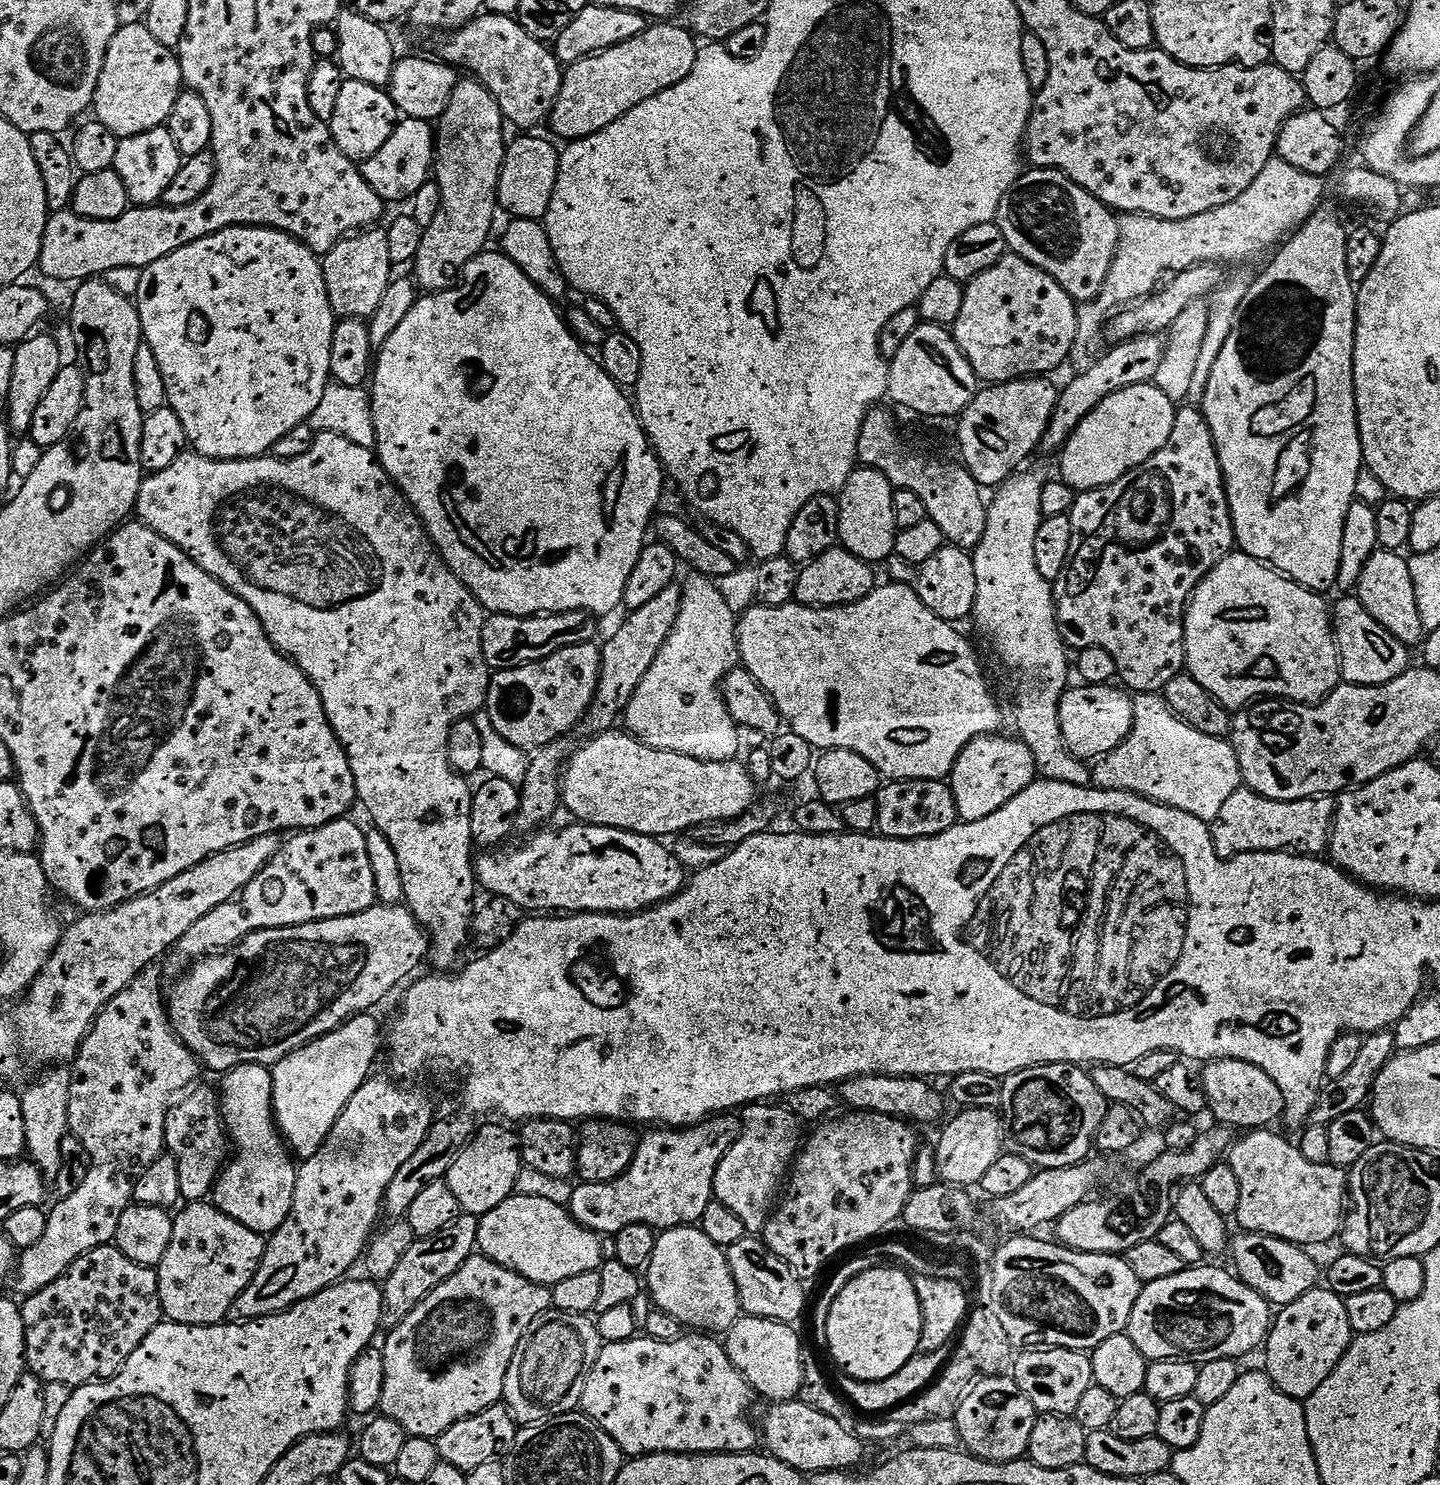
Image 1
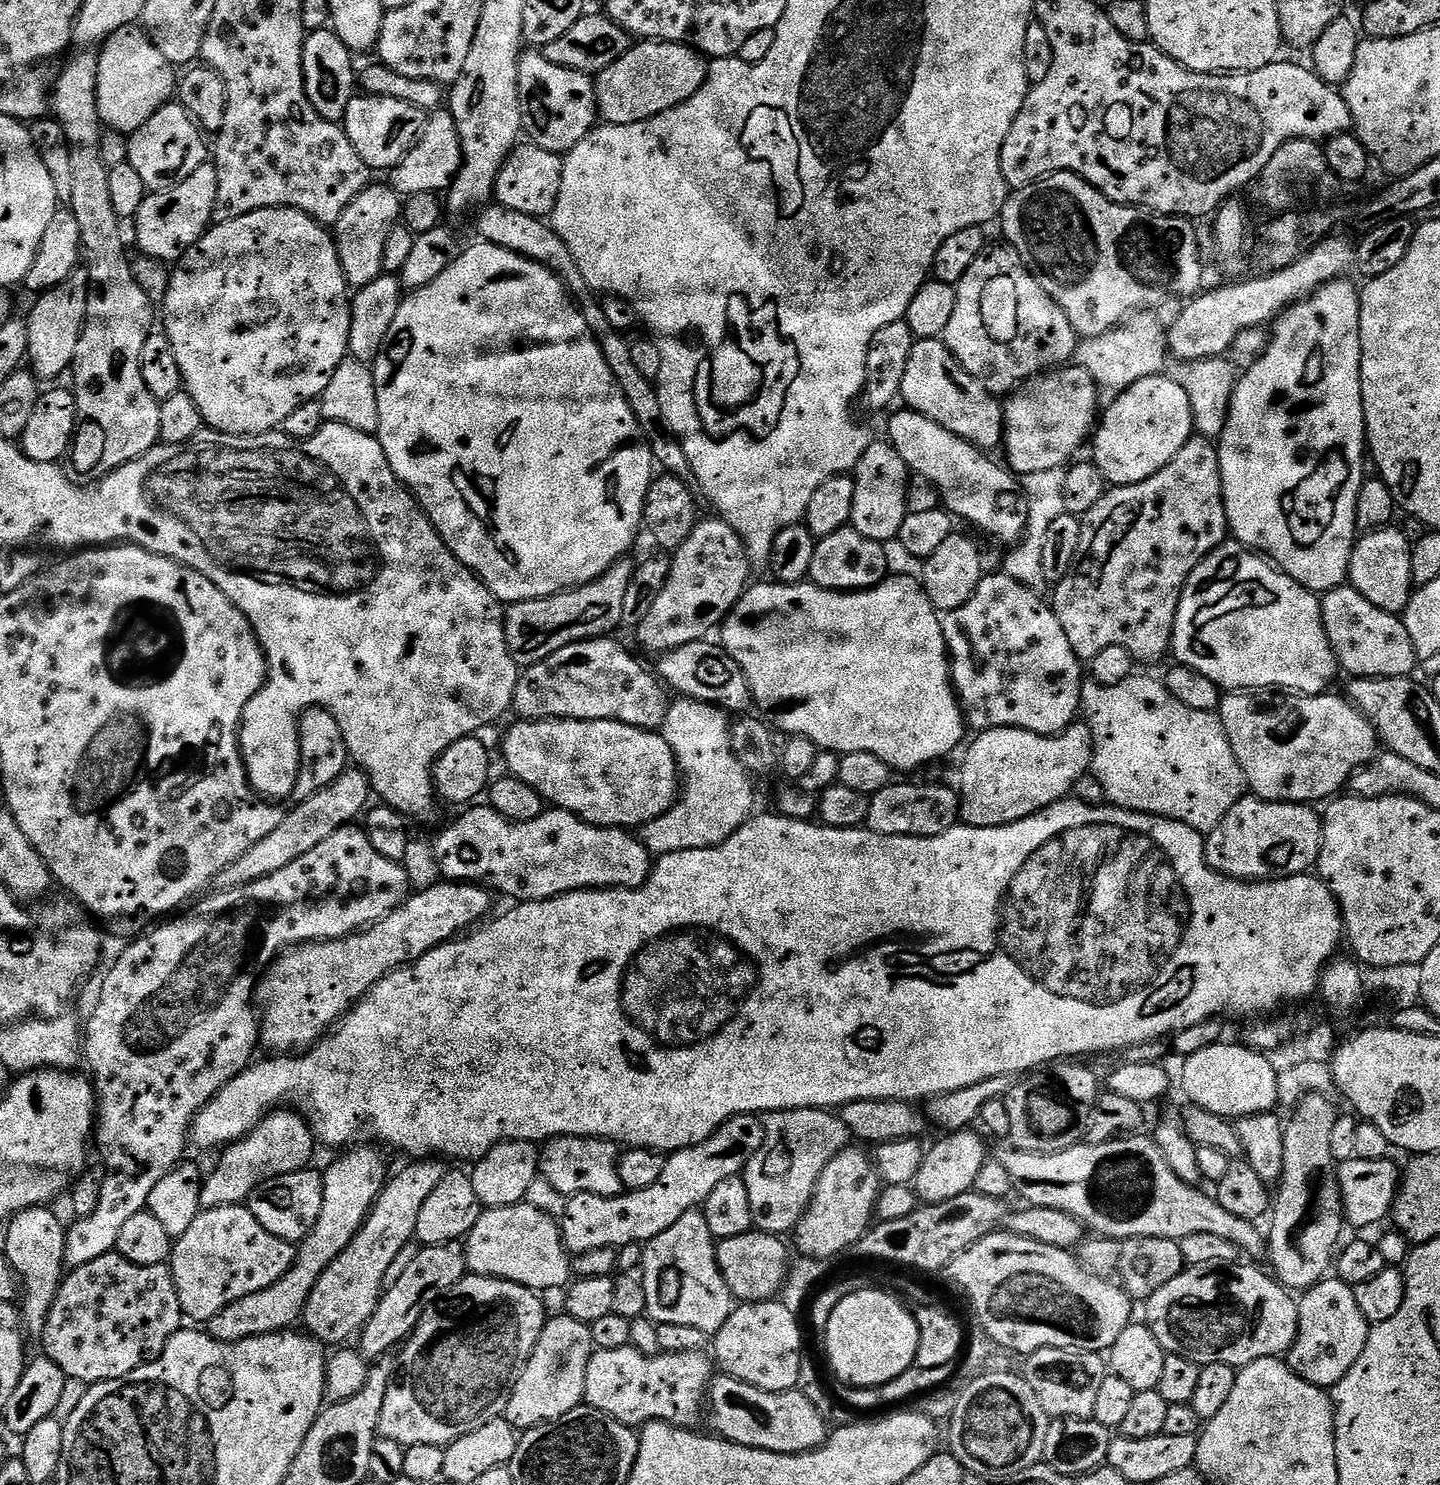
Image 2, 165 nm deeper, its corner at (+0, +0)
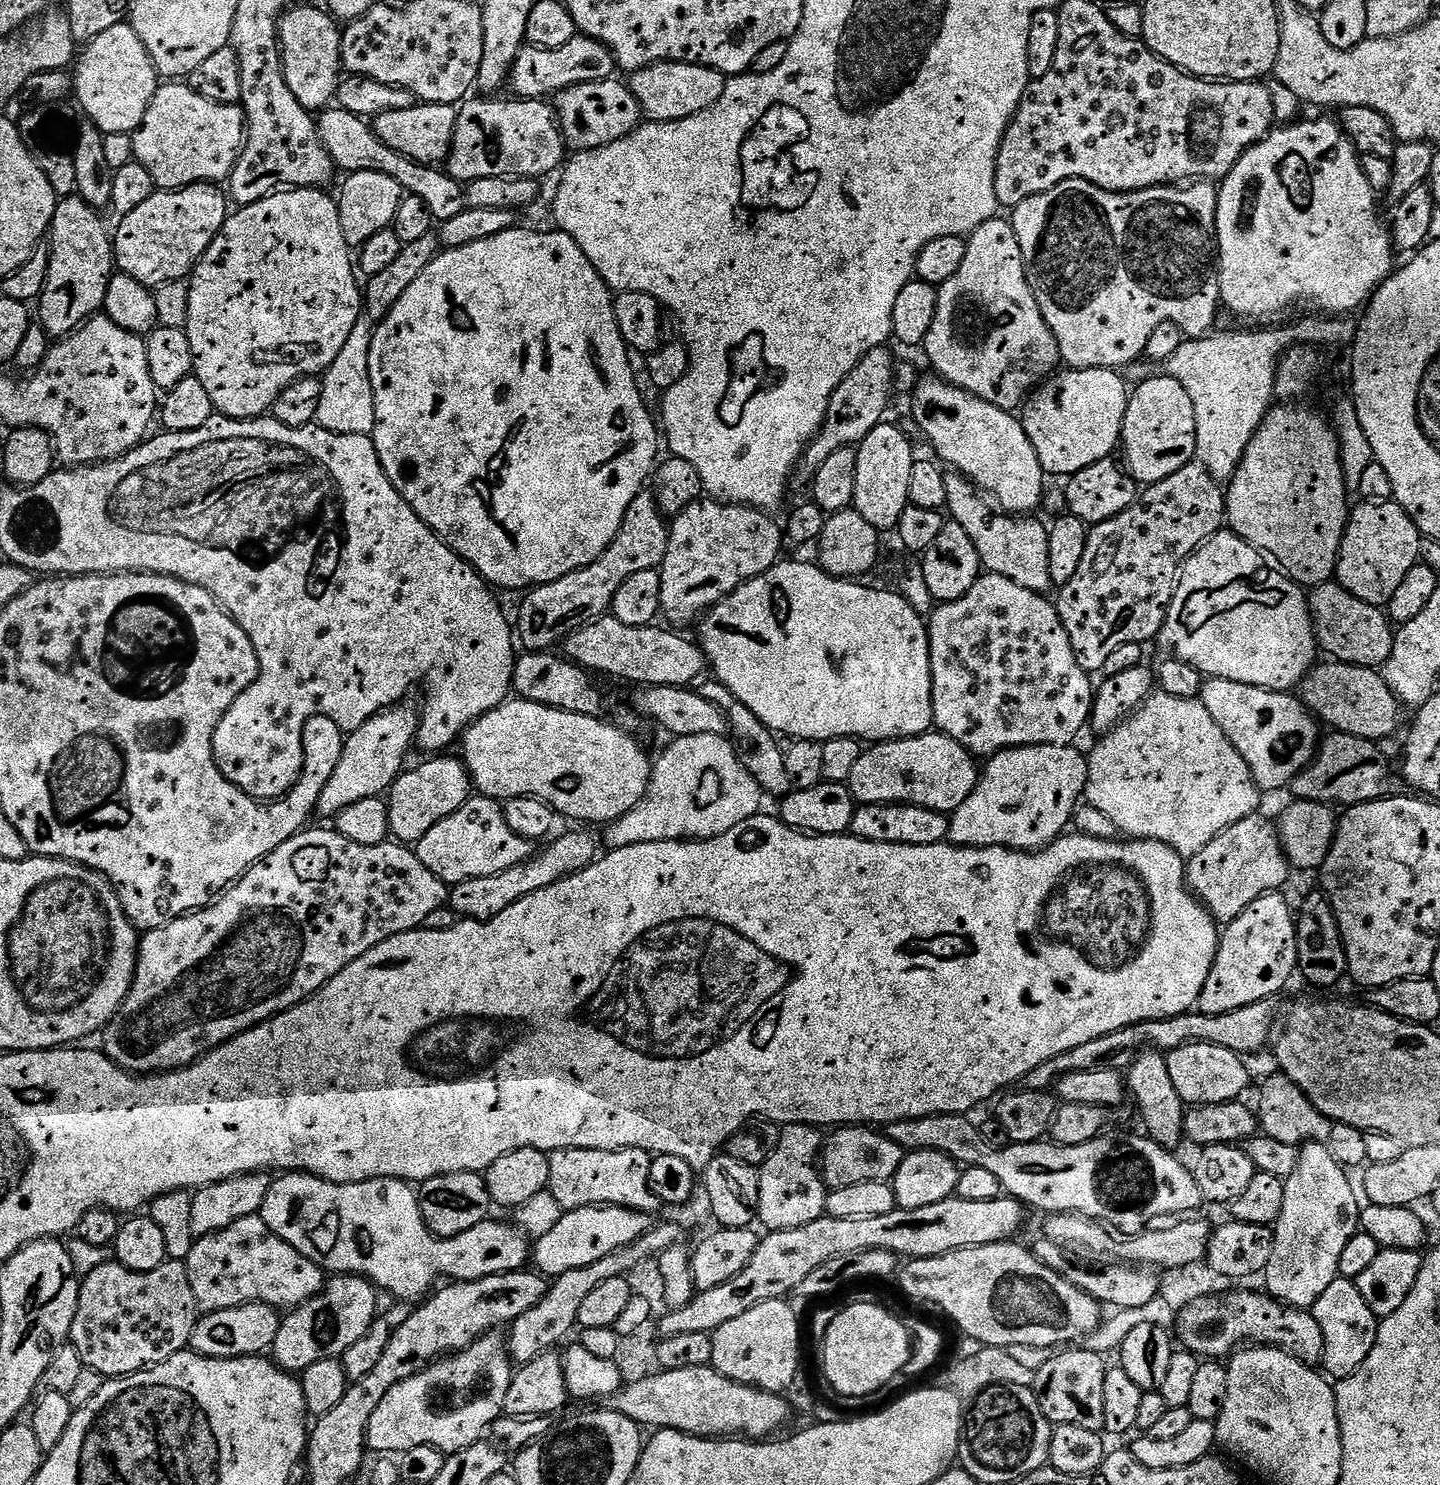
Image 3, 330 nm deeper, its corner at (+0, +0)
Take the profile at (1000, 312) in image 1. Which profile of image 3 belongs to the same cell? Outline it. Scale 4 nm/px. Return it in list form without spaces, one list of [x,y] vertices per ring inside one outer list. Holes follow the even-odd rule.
[[[1003,218],[988,220],[971,232],[967,237],[967,242],[966,258],[962,258],[962,266],[958,266],[958,274],[954,274],[954,278],[950,278],[946,283],[939,285],[938,310],[934,310],[934,323],[930,326],[930,334],[926,334],[922,351],[928,355],[929,362],[936,367],[935,375],[937,377],[947,380],[955,388],[966,390],[970,394],[974,394],[1002,410],[1012,412],[1023,405],[1026,397],[1033,389],[1043,384],[1045,380],[1049,379],[1061,367],[1062,361],[1060,359],[1060,351],[1058,350],[1058,342],[1054,338],[1050,326],[1046,326],[1046,322],[1042,318],[1042,310],[1030,290],[1030,282],[1024,269],[1022,246],[1018,246],[1018,234],[1014,234],[1011,223],[1007,219],[1003,220]]]

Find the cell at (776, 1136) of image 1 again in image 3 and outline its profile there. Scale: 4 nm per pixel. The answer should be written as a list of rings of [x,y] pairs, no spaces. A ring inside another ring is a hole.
[[[787,1124],[781,1129],[779,1142],[776,1144],[774,1151],[771,1151],[768,1155],[767,1162],[762,1164],[759,1169],[759,1210],[757,1212],[757,1219],[759,1223],[764,1224],[767,1231],[776,1231],[778,1229],[796,1229],[798,1226],[808,1225],[810,1222],[814,1222],[820,1219],[827,1211],[827,1193],[828,1188],[824,1183],[823,1175],[818,1167],[818,1161],[823,1151],[824,1136],[815,1125],[809,1124]]]

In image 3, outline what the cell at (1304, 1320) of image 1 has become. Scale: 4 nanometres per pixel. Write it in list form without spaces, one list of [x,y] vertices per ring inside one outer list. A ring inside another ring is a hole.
[[[1343,1278],[1330,1282],[1330,1286],[1326,1286],[1325,1292],[1317,1298],[1310,1311],[1318,1326],[1322,1326],[1323,1371],[1333,1381],[1345,1380],[1347,1376],[1354,1374],[1354,1370],[1358,1370],[1358,1366],[1362,1366],[1362,1362],[1366,1362],[1366,1354],[1374,1350],[1374,1338],[1378,1338],[1380,1320],[1374,1310],[1366,1306],[1366,1298],[1358,1294],[1356,1282]]]

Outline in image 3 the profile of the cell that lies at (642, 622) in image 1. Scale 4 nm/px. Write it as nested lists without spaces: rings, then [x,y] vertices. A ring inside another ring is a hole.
[[[701,498],[693,501],[692,504],[687,505],[674,519],[671,521],[668,530],[668,545],[666,546],[666,558],[659,566],[660,577],[662,578],[662,602],[660,603],[660,610],[663,619],[668,619],[667,623],[672,626],[680,626],[676,624],[688,624],[691,620],[699,621],[701,617],[707,613],[708,609],[714,604],[721,604],[724,599],[728,597],[735,588],[740,587],[745,580],[752,580],[756,576],[761,576],[766,570],[770,570],[781,559],[780,540],[782,544],[782,528],[771,520],[767,511],[742,504],[721,504],[718,500],[711,498]]]

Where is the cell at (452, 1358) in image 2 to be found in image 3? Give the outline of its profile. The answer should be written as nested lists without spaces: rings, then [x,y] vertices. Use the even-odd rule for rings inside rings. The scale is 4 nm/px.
[[[496,1330],[485,1332],[463,1352],[445,1356],[414,1378],[398,1382],[398,1386],[394,1386],[394,1390],[390,1390],[390,1394],[386,1394],[382,1402],[378,1402],[378,1410],[370,1414],[367,1451],[380,1452],[376,1454],[399,1454],[414,1450],[414,1446],[434,1446],[442,1453],[451,1454],[481,1443],[483,1436],[480,1435],[483,1432],[485,1435],[491,1429],[492,1423],[504,1415],[506,1390],[510,1390],[514,1375],[514,1361],[508,1355],[508,1341],[500,1335]]]

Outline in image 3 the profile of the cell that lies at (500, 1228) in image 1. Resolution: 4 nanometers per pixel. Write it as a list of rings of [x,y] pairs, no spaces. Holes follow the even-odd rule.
[[[289,1172],[287,1174],[277,1175],[277,1177],[277,1180],[273,1179],[271,1183],[269,1183],[266,1202],[262,1202],[262,1206],[258,1213],[266,1222],[266,1226],[270,1226],[270,1230],[274,1234],[278,1234],[278,1238],[282,1238],[287,1244],[294,1246],[294,1250],[298,1250],[298,1254],[310,1258],[310,1262],[314,1262],[318,1267],[323,1268],[325,1273],[339,1274],[341,1276],[365,1277],[371,1280],[381,1293],[389,1292],[390,1295],[396,1296],[392,1298],[395,1298],[397,1301],[423,1301],[425,1297],[437,1287],[436,1276],[449,1276],[447,1279],[452,1282],[481,1280],[487,1276],[503,1276],[505,1272],[519,1272],[529,1263],[529,1237],[525,1235],[520,1228],[513,1226],[511,1223],[509,1223],[510,1225],[499,1224],[499,1222],[496,1221],[496,1218],[484,1220],[478,1226],[474,1226],[474,1230],[466,1230],[466,1234],[458,1234],[449,1240],[441,1240],[439,1236],[434,1235],[431,1230],[429,1230],[426,1226],[426,1222],[420,1216],[420,1198],[413,1189],[412,1192],[408,1189],[411,1188],[409,1181],[391,1180],[390,1178],[382,1178],[379,1176],[376,1180],[367,1180],[366,1182],[358,1182],[357,1184],[335,1184],[334,1182],[326,1182],[317,1176],[310,1176],[307,1172]]]

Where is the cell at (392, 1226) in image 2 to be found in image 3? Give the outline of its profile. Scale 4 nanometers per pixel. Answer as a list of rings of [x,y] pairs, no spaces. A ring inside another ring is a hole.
[[[333,1275],[325,1283],[324,1291],[298,1308],[291,1309],[281,1319],[278,1338],[270,1349],[271,1359],[289,1374],[303,1374],[314,1362],[343,1357],[354,1342],[363,1340],[376,1323],[378,1289],[371,1280],[362,1276]]]

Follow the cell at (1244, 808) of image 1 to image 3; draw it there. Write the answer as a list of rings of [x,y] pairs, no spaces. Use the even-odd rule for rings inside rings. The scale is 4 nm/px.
[[[1247,816],[1242,822],[1234,822],[1234,826],[1222,830],[1214,842],[1202,846],[1202,850],[1187,861],[1186,883],[1217,925],[1229,924],[1250,902],[1267,892],[1283,889],[1288,880],[1290,865],[1277,825],[1263,820],[1262,816]]]

